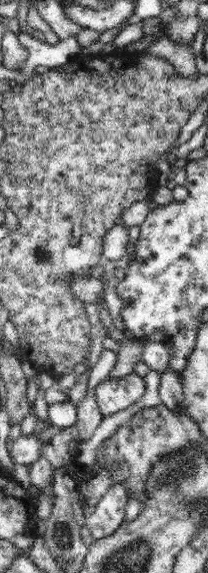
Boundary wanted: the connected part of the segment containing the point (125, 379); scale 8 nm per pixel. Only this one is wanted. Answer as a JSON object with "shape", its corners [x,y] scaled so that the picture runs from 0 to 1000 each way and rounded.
{"shape":[[[639,649],[572,660],[495,661],[457,675],[457,698],[476,719],[495,726],[538,724],[659,703],[697,686],[697,663],[688,660],[688,656]]]}

